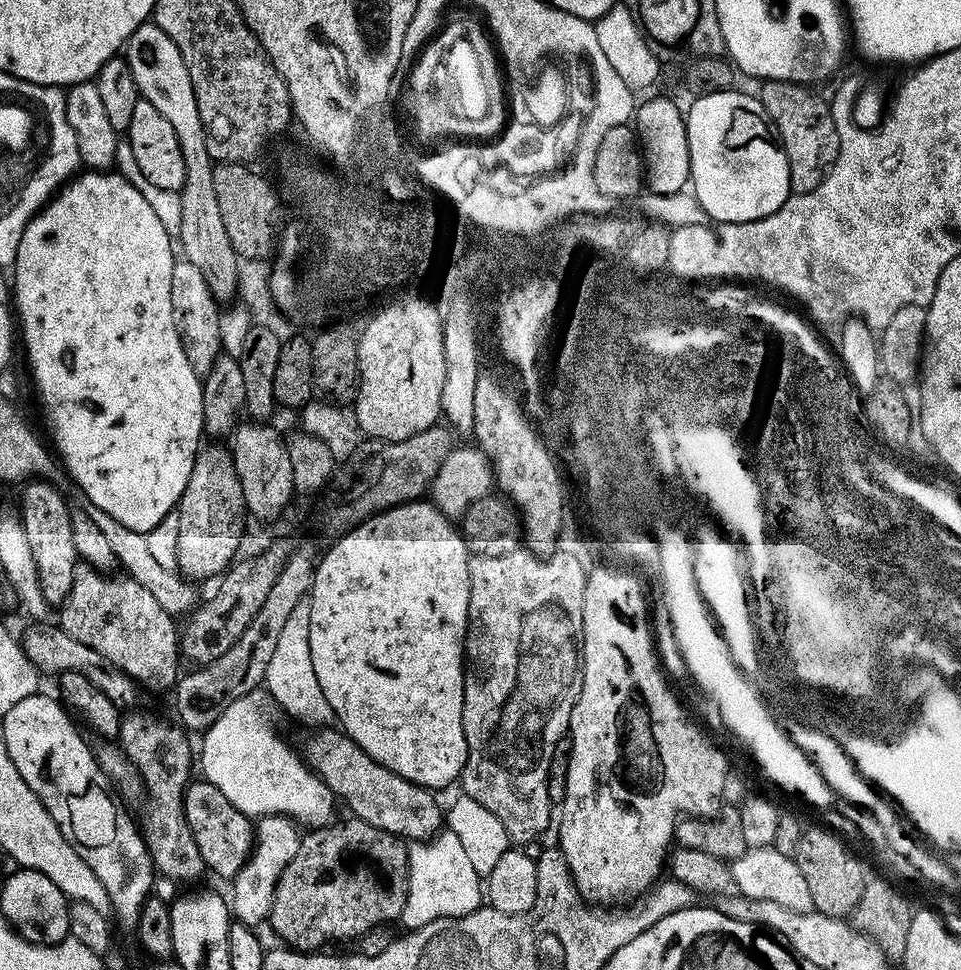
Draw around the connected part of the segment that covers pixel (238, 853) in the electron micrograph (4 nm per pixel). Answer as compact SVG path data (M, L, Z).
M196 778L184 789L184 813L194 836L194 846L202 856L202 862L209 873L231 878L252 855L254 843L254 824L249 817L240 812L218 786L203 778Z

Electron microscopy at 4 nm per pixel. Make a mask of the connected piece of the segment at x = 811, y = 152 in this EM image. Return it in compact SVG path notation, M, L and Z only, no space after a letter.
M765 80L759 85L758 99L788 159L788 187L793 193L814 190L835 162L840 149L836 123L830 104L811 87L789 80Z

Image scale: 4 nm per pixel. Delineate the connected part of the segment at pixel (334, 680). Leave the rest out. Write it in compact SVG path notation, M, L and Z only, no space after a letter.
M409 502L406 504L398 504L395 508L388 508L385 512L379 512L376 516L371 516L370 519L362 521L356 528L350 529L349 532L343 533L339 537L340 540L332 549L329 550L325 556L319 557L316 573L314 574L314 582L312 583L312 590L307 597L310 602L310 662L314 662L314 674L318 677L318 686L322 686L322 694L326 694L326 702L330 702L332 707L332 715L335 723L339 725L345 736L353 740L356 745L363 750L367 756L374 758L382 766L386 766L394 774L398 774L402 778L406 778L415 784L421 784L423 788L429 790L437 790L436 788L444 788L447 784L455 785L459 781L464 764L467 762L467 742L466 735L463 734L462 728L462 706L464 694L464 638L468 634L468 603L470 602L470 574L468 573L468 562L470 553L467 546L464 544L464 537L461 529L456 528L451 519L443 516L437 510L435 504L431 502Z

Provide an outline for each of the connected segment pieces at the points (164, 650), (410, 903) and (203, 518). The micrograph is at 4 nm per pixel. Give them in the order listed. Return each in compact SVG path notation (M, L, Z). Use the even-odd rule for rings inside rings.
M77 563L74 586L70 586L70 594L59 609L59 627L70 634L70 638L78 638L78 642L110 658L110 662L136 681L141 689L149 688L152 692L175 689L182 672L177 621L131 576L116 575Z
M444 830L431 842L416 842L408 848L408 897L402 917L405 929L421 928L426 922L437 920L439 916L465 916L475 912L482 904L482 877L471 865L462 845L454 833Z
M212 442L209 446L201 447L196 454L192 466L190 482L186 482L186 490L180 496L178 505L178 542L176 543L176 568L181 577L192 576L219 577L237 559L236 551L240 548L240 535L244 532L244 495L240 480L236 477L236 464L232 461L231 451L223 448L223 443Z

